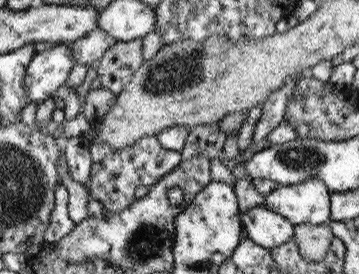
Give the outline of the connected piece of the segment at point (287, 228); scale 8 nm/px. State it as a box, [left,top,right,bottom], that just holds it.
[240,205,294,250]

